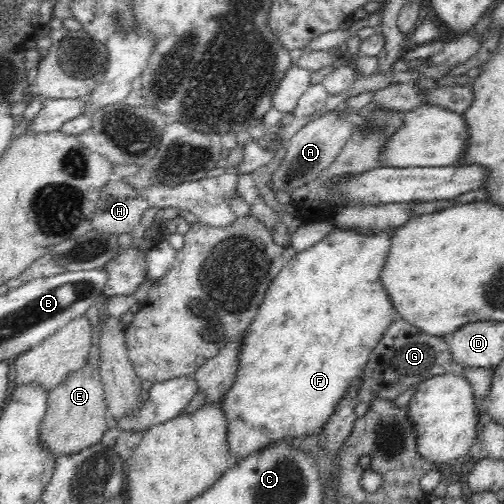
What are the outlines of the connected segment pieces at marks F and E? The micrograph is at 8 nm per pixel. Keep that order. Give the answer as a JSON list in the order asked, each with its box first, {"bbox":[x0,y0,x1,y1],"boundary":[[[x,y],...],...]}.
[{"bbox":[221,226,400,460],"boundary":[[[326,226],[326,233],[318,242],[312,243],[306,250],[300,250],[295,257],[288,259],[280,273],[274,278],[274,281],[265,292],[264,300],[259,306],[254,320],[245,330],[245,339],[239,354],[239,367],[235,381],[221,397],[221,409],[226,413],[226,419],[228,419],[227,439],[229,451],[235,460],[246,458],[248,454],[252,454],[257,449],[268,446],[268,444],[272,444],[276,440],[282,440],[282,438],[293,439],[303,434],[320,432],[334,413],[338,400],[346,394],[346,388],[348,388],[350,380],[354,380],[356,376],[361,376],[372,349],[378,345],[378,342],[380,342],[386,329],[394,322],[394,319],[399,317],[398,311],[394,308],[385,286],[380,281],[380,274],[382,274],[386,257],[389,255],[391,238],[398,227],[400,226],[389,226],[375,232],[347,226]]]},{"bbox":[40,345,107,459],"boundary":[[[93,345],[89,350],[86,364],[76,370],[68,372],[58,386],[49,390],[47,411],[40,426],[40,440],[43,446],[57,459],[60,454],[74,454],[86,446],[92,446],[102,440],[107,430],[107,402],[100,376],[99,345]]]}]

